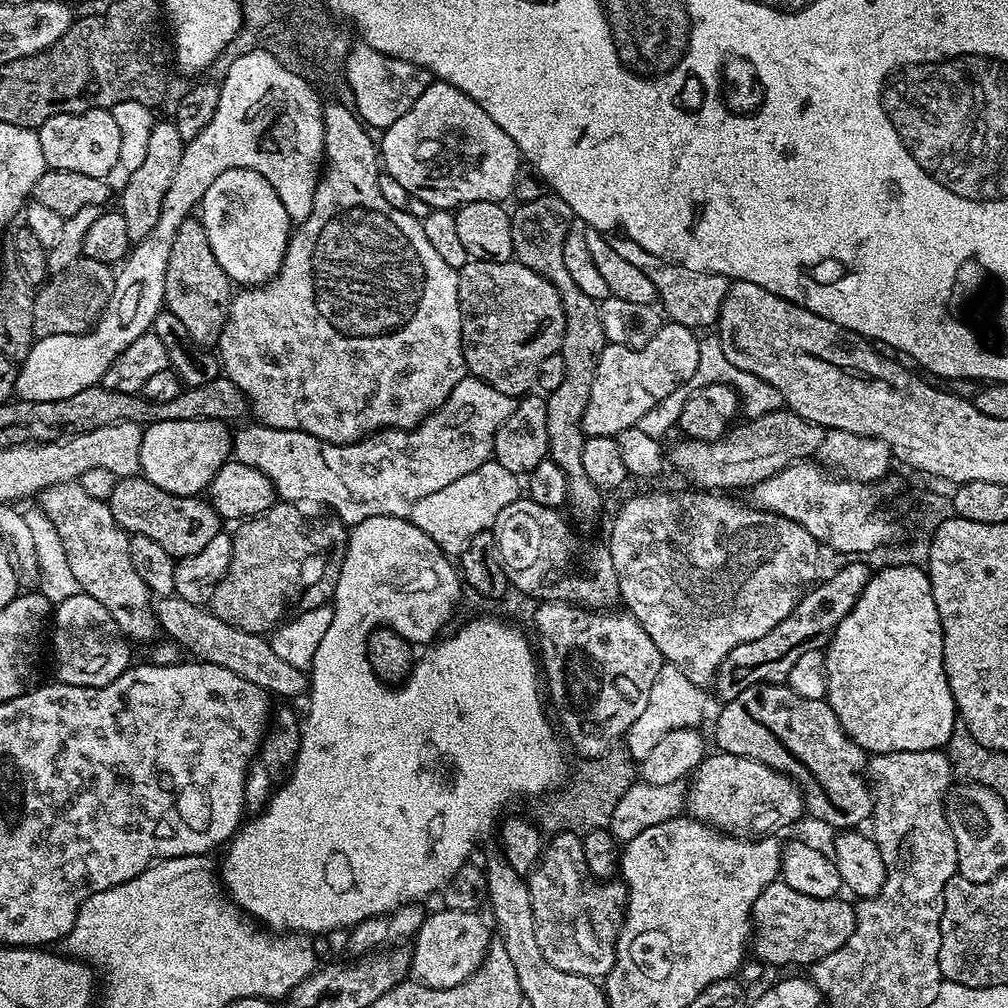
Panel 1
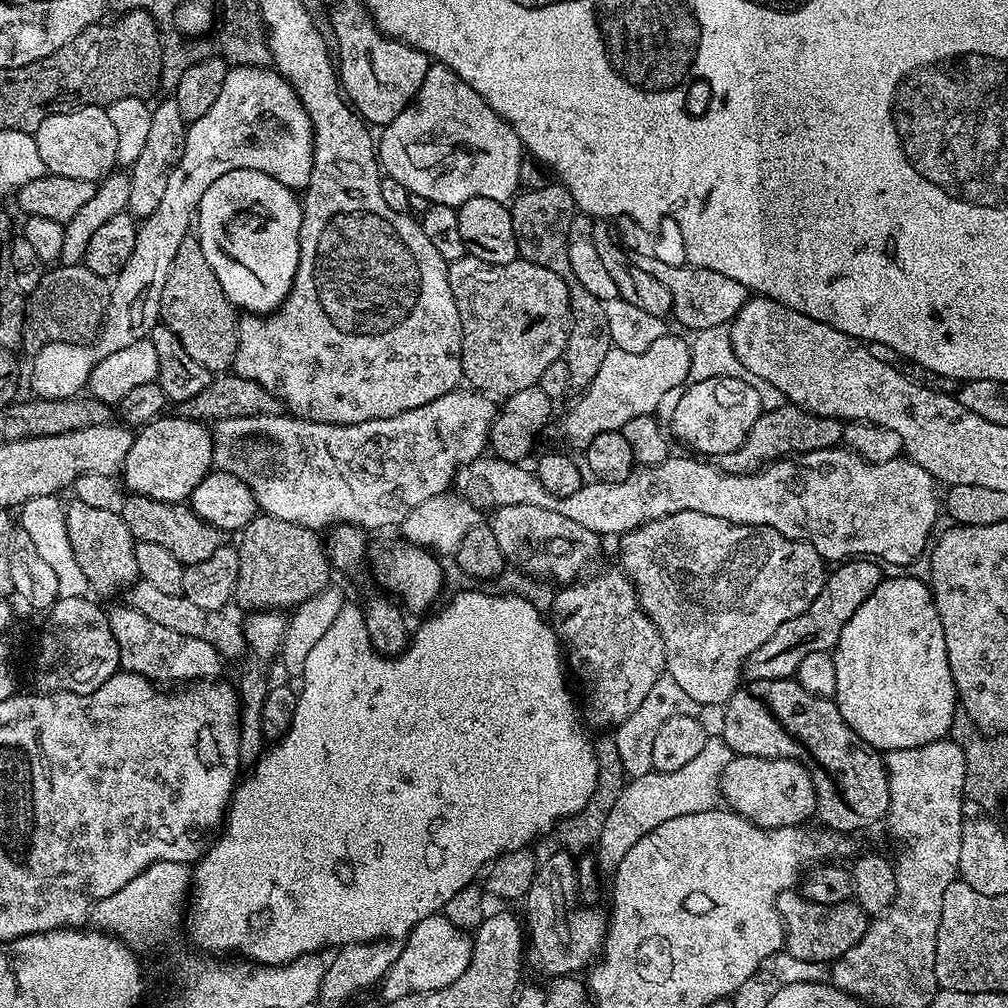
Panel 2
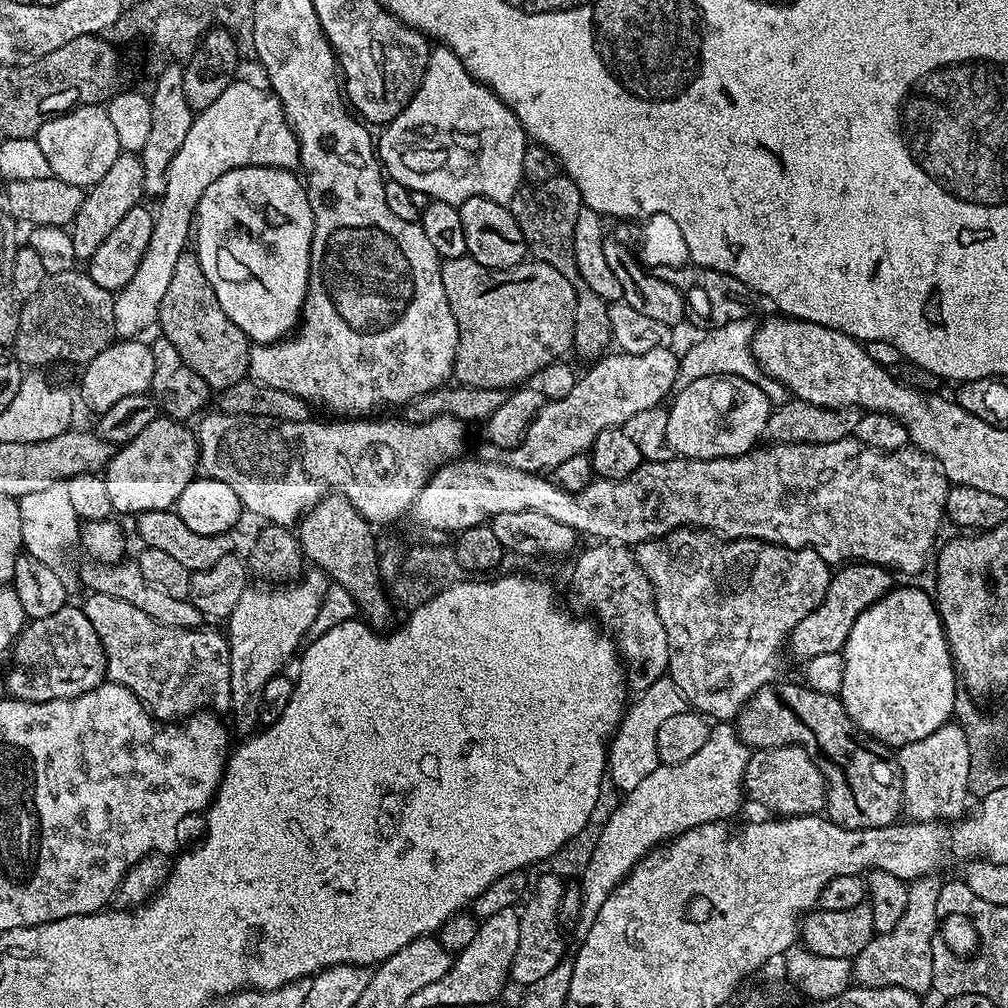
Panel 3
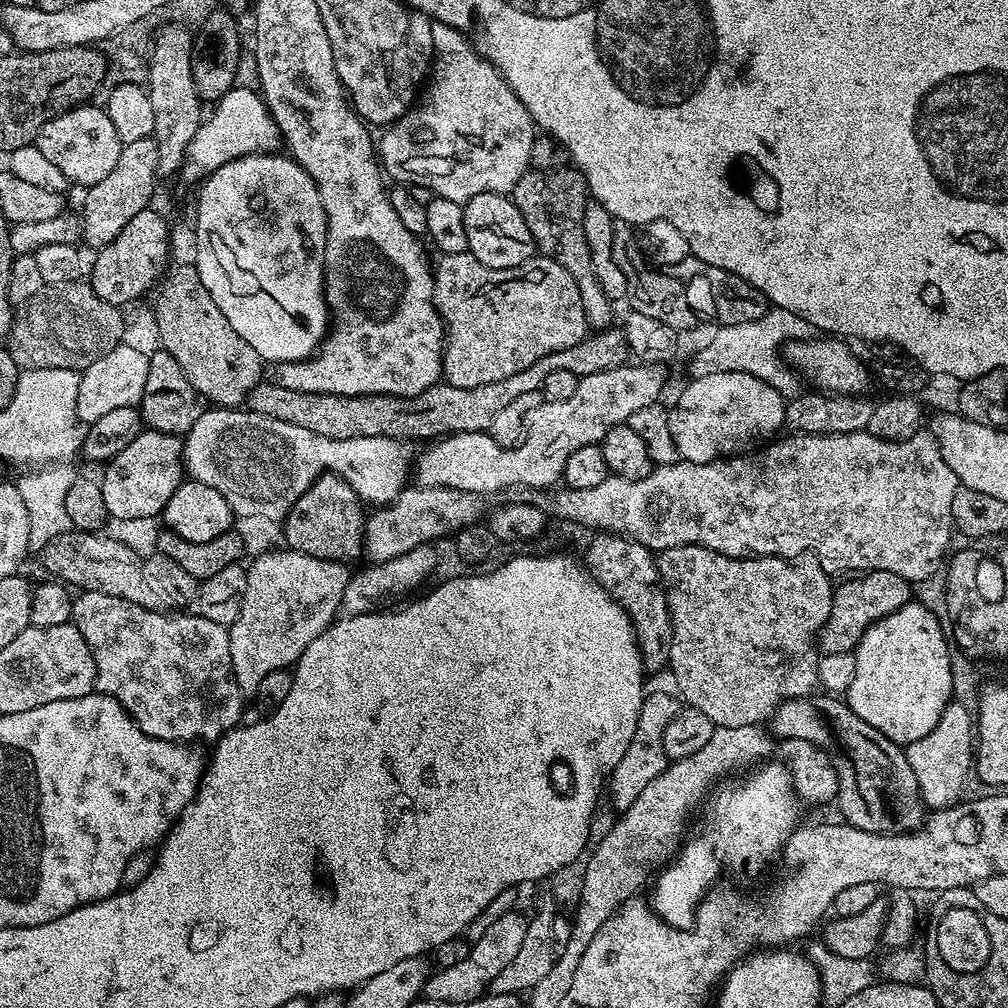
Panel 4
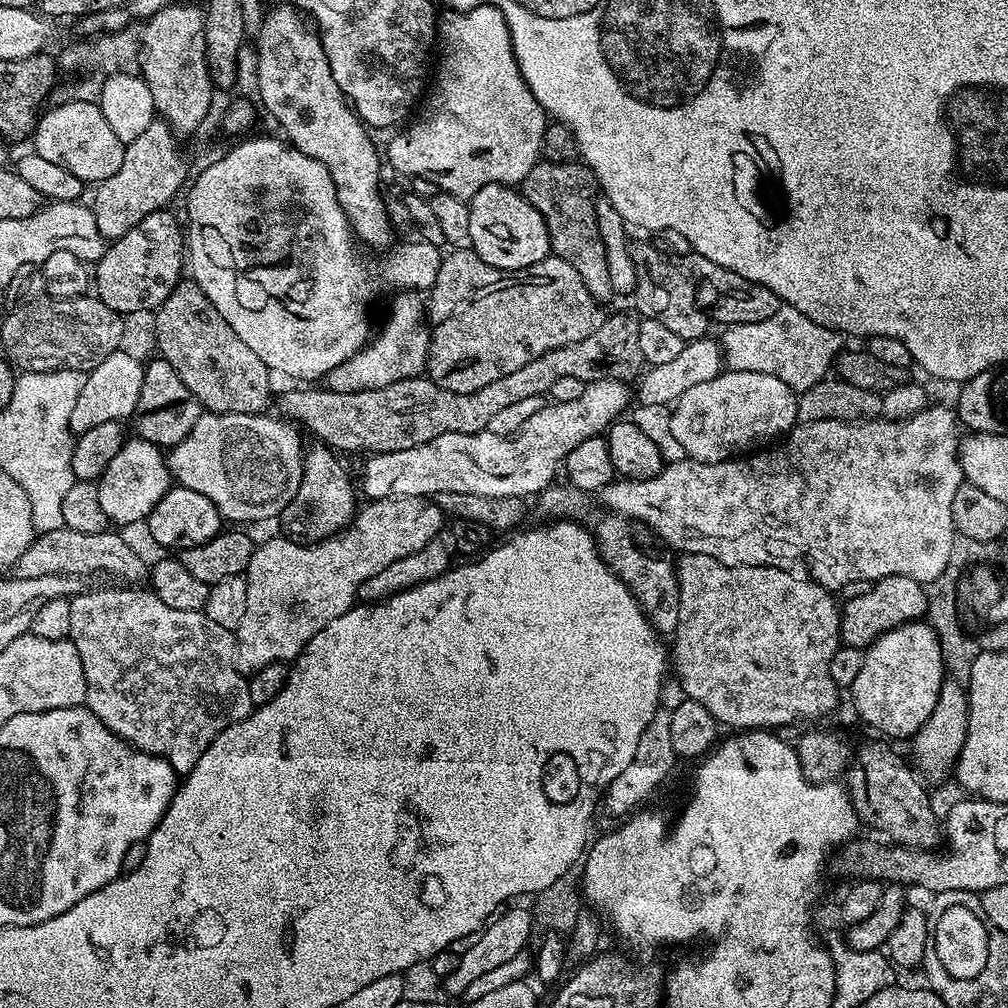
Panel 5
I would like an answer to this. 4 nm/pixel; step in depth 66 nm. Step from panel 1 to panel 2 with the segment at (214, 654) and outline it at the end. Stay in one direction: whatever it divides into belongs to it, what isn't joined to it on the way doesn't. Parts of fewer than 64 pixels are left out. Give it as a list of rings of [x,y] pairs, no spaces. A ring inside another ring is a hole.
[[[137,579],[131,585],[132,600],[131,607],[137,608],[150,622],[158,622],[158,626],[166,626],[169,630],[175,630],[177,634],[187,634],[190,638],[202,638],[202,642],[208,642],[218,650],[218,654],[225,661],[232,660],[235,656],[245,655],[246,645],[244,643],[244,630],[239,623],[236,624],[227,615],[227,611],[202,610],[190,602],[183,594],[165,594],[164,591],[155,588],[151,582]]]

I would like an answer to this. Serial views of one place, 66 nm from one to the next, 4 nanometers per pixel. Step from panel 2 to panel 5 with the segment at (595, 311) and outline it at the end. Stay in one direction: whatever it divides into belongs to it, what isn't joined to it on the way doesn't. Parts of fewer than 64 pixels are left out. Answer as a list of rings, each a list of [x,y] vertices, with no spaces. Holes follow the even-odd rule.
[[[541,159],[530,170],[530,174],[526,174],[526,178],[520,181],[518,188],[534,206],[534,210],[538,210],[538,214],[542,216],[542,222],[546,224],[552,247],[551,255],[570,262],[570,266],[574,266],[574,270],[578,270],[578,278],[582,278],[586,290],[596,301],[604,302],[607,296],[611,297],[613,290],[607,273],[605,247],[602,246],[602,236],[598,234],[598,224],[594,222],[598,185],[587,164],[583,162],[550,162]]]

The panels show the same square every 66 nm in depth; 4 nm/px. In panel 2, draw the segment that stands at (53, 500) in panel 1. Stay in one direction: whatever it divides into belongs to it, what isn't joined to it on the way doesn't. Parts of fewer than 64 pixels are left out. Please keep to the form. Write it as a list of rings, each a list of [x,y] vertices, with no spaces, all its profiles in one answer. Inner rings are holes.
[[[79,498],[65,507],[67,534],[74,549],[78,566],[86,575],[89,587],[102,594],[112,594],[120,586],[131,585],[138,577],[136,539],[130,528],[119,514],[110,508],[89,506]]]

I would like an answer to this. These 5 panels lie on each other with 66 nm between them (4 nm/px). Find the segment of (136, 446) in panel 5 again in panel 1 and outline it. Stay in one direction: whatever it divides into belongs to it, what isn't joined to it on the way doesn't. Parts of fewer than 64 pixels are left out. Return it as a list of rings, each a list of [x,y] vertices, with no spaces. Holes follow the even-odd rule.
[[[167,420],[149,424],[142,434],[142,452],[140,454],[139,475],[145,480],[162,486],[170,494],[179,496],[200,496],[209,482],[218,474],[218,470],[232,456],[233,433],[228,432],[229,425],[223,420]]]

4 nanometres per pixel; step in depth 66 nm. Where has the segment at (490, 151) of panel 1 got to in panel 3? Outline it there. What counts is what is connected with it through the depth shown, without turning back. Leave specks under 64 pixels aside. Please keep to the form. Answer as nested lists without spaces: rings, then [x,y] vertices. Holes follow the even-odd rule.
[[[436,46],[429,51],[428,65],[426,66],[426,74],[422,78],[422,82],[418,86],[418,90],[410,98],[410,102],[402,109],[397,116],[383,125],[381,136],[378,136],[378,159],[382,165],[383,171],[389,177],[398,182],[402,182],[402,186],[406,186],[411,192],[421,192],[427,196],[431,196],[433,200],[441,200],[442,202],[450,202],[454,205],[465,204],[470,198],[481,196],[482,198],[490,198],[499,204],[508,204],[513,198],[520,185],[525,183],[524,178],[524,156],[530,147],[530,137],[524,131],[522,122],[514,114],[514,110],[510,110],[510,106],[506,106],[504,100],[499,100],[492,92],[491,88],[486,84],[480,83],[475,76],[472,76],[466,66],[458,58],[458,54],[454,54],[449,48]]]

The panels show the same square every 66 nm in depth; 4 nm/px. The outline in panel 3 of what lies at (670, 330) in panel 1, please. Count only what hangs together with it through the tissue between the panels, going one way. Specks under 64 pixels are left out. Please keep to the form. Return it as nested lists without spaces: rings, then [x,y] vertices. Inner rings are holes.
[[[671,347],[655,348],[646,354],[630,354],[617,351],[616,356],[605,354],[591,365],[588,373],[577,379],[574,390],[561,400],[550,400],[540,408],[540,413],[532,420],[528,432],[524,436],[524,443],[518,448],[513,448],[507,453],[507,463],[514,468],[521,468],[527,472],[539,472],[541,474],[555,473],[557,466],[566,462],[566,458],[587,453],[592,443],[600,434],[611,428],[620,428],[634,414],[642,414],[642,410],[663,405],[664,395],[673,391],[673,384],[679,374],[680,356],[672,353]]]

